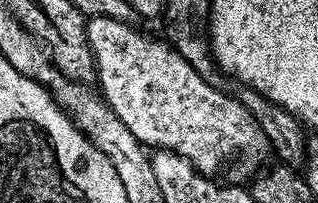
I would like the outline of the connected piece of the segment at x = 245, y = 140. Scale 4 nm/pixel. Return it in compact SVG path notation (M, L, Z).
M93 17L87 22L88 46L96 60L96 81L104 102L122 123L126 123L130 135L138 138L141 145L169 149L206 177L221 177L228 183L251 182L265 168L264 160L270 157L268 140L254 115L250 115L235 95L228 94L227 97L222 90L215 89L217 86L213 82L202 79L202 75L198 75L198 71L194 71L194 67L190 67L167 40L155 41L139 33L134 26L110 17Z

